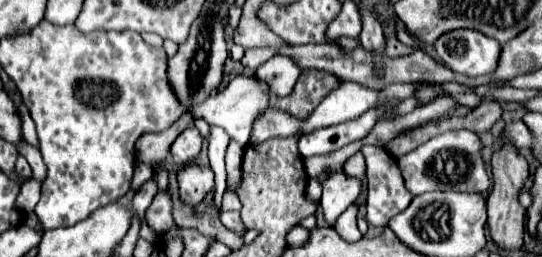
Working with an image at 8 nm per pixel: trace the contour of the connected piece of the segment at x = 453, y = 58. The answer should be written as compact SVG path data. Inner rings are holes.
M458 28L442 34L434 48L446 66L466 76L492 72L500 54L500 42L468 28Z

